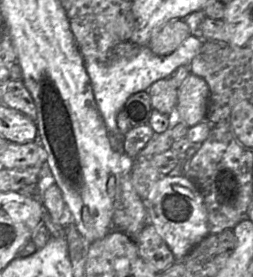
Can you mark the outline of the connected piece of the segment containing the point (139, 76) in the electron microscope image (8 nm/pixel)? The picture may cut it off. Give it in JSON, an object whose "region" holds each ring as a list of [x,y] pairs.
{"region":[[[189,35],[173,53],[167,56],[158,56],[148,46],[139,46],[131,41],[125,41],[111,50],[110,58],[106,62],[85,60],[85,68],[92,83],[93,94],[108,134],[120,134],[117,115],[125,108],[130,96],[140,91],[148,91],[154,82],[170,77],[178,67],[190,66],[204,41],[206,40]]]}

